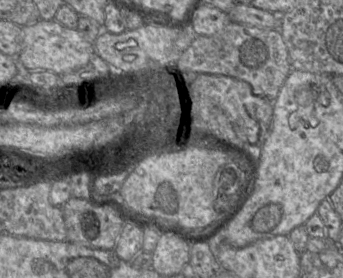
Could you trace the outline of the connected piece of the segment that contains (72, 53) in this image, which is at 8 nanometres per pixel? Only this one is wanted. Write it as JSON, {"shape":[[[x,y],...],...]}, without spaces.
{"shape":[[[42,20],[22,27],[22,50],[18,56],[30,71],[51,71],[58,75],[76,71],[86,65],[94,51],[94,41],[87,40],[77,29],[70,29],[56,20]]]}

